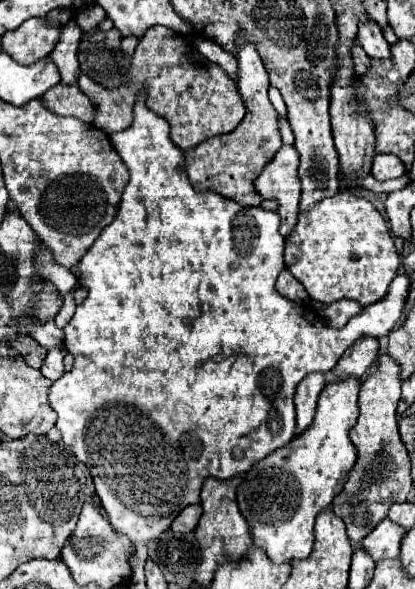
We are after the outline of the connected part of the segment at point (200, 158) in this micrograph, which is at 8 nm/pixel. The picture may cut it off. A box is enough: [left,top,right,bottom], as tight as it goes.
[185,35,283,207]

